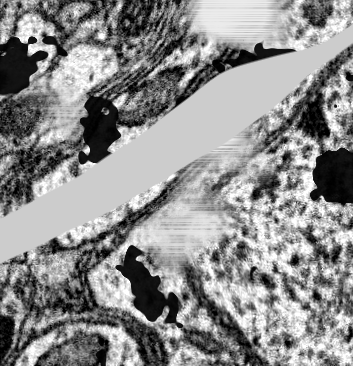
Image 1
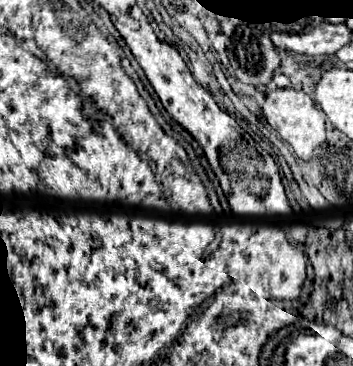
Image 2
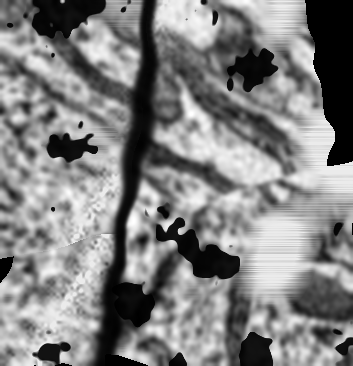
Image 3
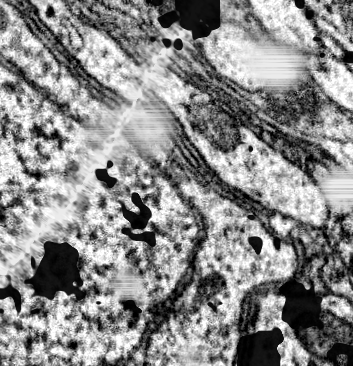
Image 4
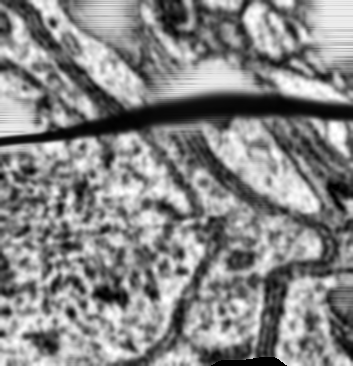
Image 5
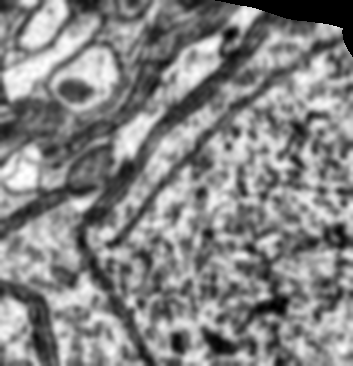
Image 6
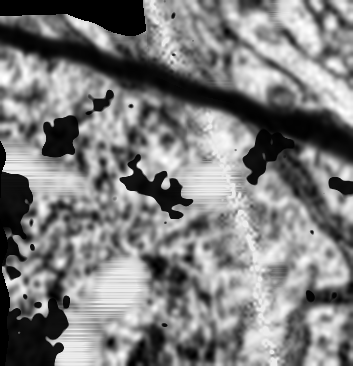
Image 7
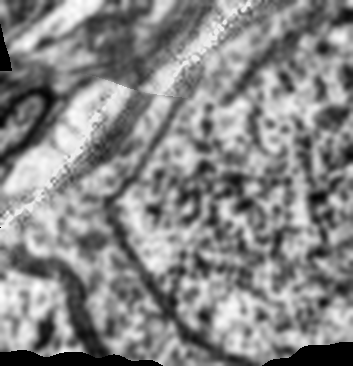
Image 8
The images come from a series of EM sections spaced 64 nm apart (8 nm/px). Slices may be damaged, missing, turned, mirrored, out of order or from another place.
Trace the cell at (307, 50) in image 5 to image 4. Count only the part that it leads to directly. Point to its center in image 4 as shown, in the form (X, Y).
(333, 47)

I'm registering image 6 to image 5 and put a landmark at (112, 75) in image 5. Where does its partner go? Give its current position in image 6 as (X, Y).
(191, 71)

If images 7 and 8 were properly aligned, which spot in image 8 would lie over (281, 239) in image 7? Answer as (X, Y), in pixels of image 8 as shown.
(92, 212)

